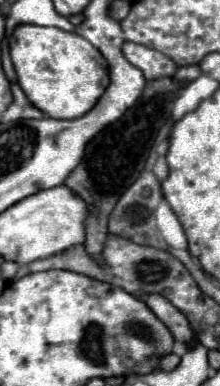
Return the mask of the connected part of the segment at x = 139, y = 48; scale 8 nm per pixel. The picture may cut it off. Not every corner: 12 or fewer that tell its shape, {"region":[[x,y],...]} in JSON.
{"region":[[126,41],[122,53],[148,81],[172,77],[176,63],[164,53]]}

